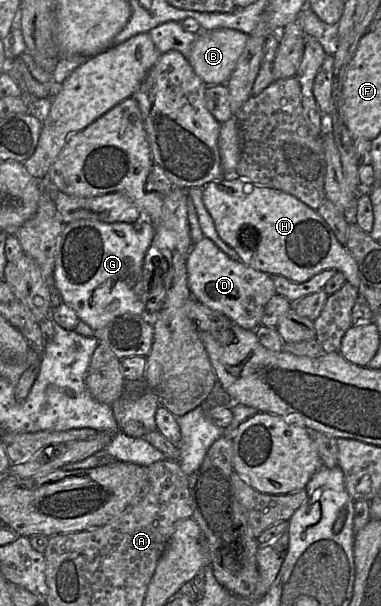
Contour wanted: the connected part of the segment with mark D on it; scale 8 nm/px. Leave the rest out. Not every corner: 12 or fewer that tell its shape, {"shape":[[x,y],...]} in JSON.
{"shape":[[206,237],[191,248],[191,295],[246,330],[277,294],[271,275]]}

